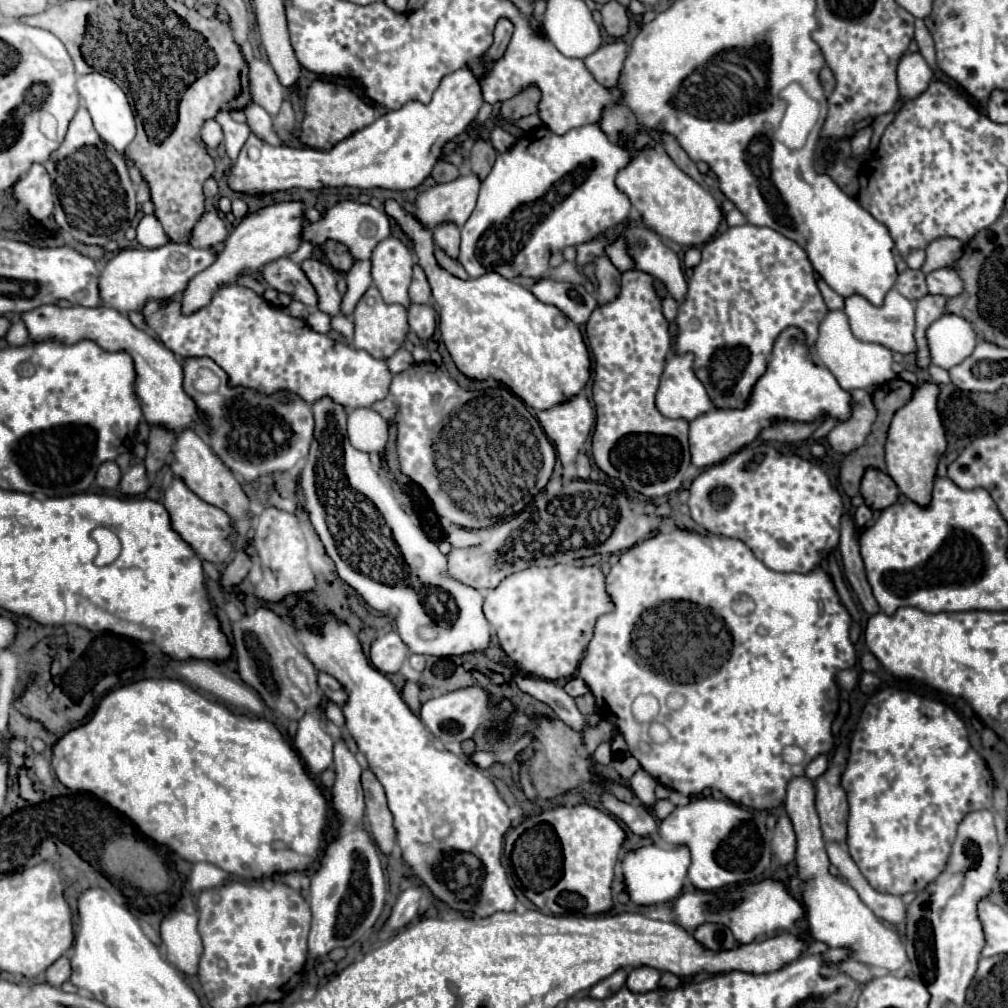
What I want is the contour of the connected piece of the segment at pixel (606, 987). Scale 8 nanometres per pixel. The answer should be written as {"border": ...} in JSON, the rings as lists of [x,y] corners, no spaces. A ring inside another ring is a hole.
{"border":[[[619,969],[617,973],[613,973],[611,977],[607,977],[605,981],[599,981],[597,985],[593,985],[593,989],[587,993],[591,999],[605,999],[611,997],[613,993],[617,993],[627,981],[627,971]]]}

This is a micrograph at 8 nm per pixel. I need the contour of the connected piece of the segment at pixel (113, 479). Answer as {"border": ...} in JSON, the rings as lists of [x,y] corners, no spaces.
{"border":[[[107,461],[105,465],[101,465],[97,469],[97,479],[95,483],[103,489],[115,489],[119,485],[119,479],[121,479],[121,471],[117,467],[115,461]]]}

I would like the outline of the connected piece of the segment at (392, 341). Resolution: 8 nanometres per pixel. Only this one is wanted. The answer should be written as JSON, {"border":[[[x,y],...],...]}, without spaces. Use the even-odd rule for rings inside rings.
{"border":[[[369,287],[365,295],[359,299],[355,311],[353,311],[353,325],[355,325],[355,335],[353,335],[353,347],[369,351],[373,357],[385,357],[389,359],[405,341],[409,325],[407,325],[407,309],[403,305],[387,305],[383,303],[379,291],[375,287]]]}

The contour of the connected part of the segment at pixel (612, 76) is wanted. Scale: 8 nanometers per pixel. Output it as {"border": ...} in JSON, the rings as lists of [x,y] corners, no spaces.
{"border":[[[623,41],[607,43],[599,47],[595,53],[591,53],[589,57],[585,57],[583,63],[597,83],[601,83],[607,89],[613,89],[621,75],[623,61],[627,59],[627,51],[629,47]]]}

